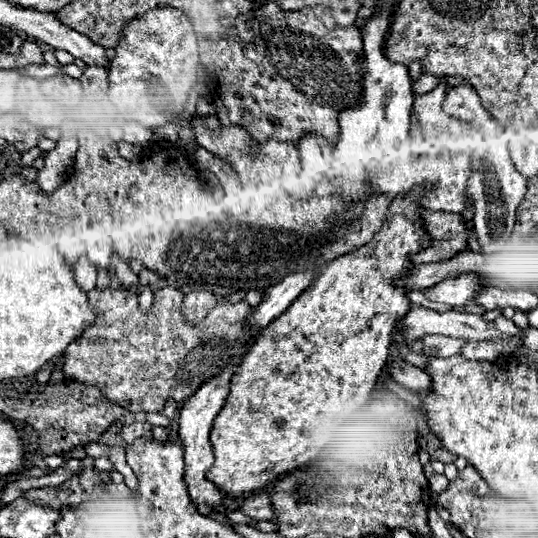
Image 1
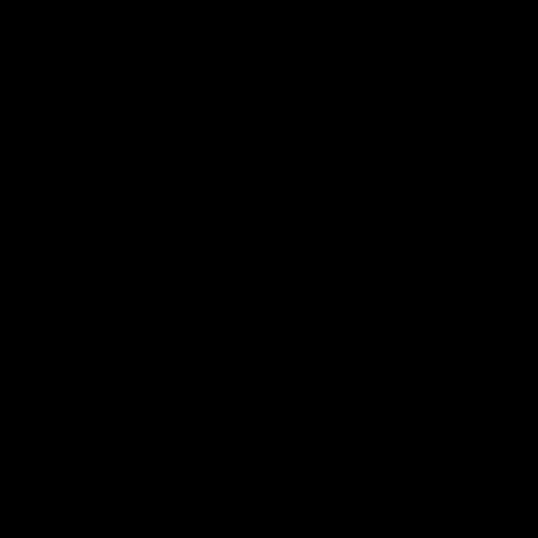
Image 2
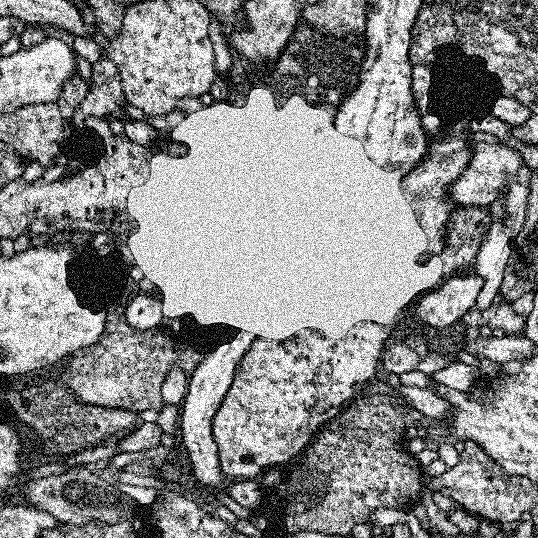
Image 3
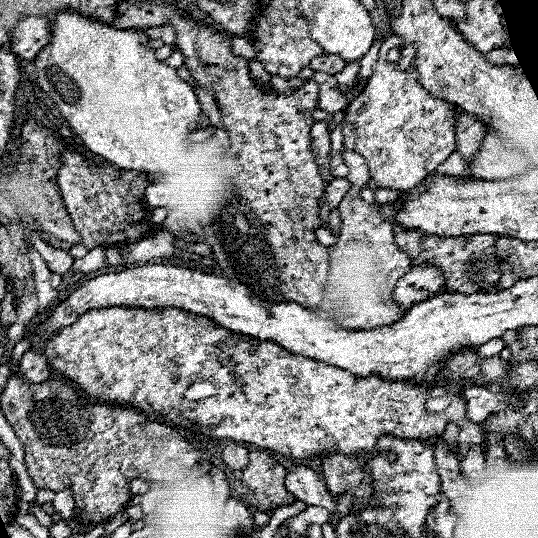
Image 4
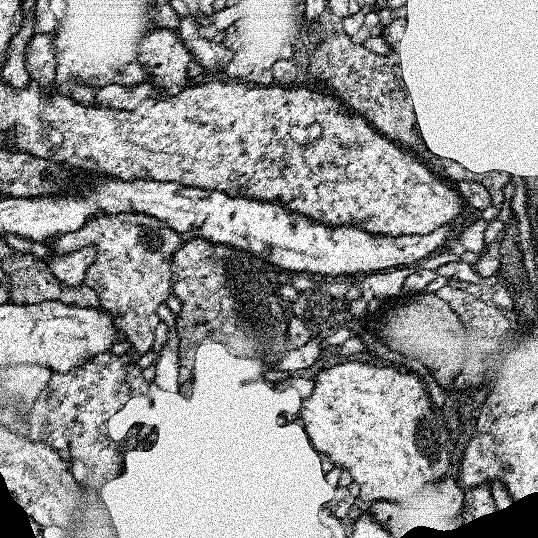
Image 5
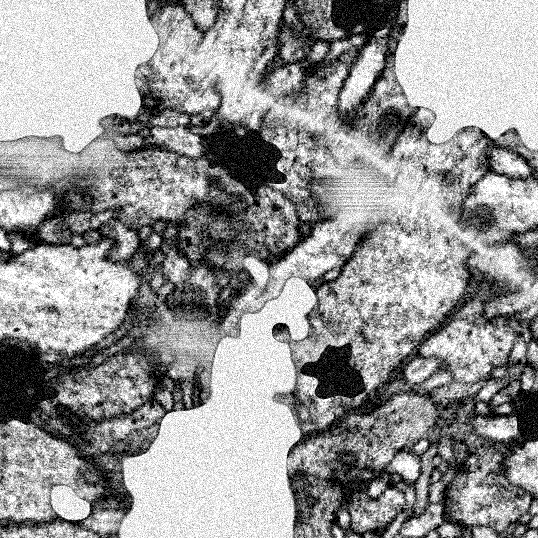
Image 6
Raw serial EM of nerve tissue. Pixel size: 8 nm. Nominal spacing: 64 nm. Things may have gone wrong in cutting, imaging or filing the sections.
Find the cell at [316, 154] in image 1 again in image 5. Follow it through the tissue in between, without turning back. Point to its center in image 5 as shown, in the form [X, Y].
[69, 269]

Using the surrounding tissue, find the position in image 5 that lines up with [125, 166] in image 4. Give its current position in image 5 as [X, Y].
[384, 372]

